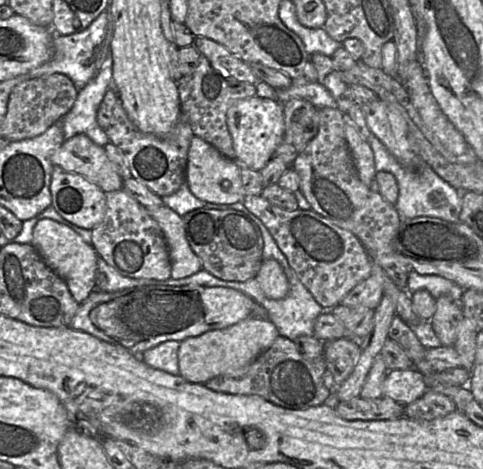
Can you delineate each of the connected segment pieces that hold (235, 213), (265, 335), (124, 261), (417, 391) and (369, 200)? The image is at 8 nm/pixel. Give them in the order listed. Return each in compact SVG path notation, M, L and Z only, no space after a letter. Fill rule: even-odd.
M198 208L186 213L182 218L186 238L194 253L199 257L202 269L226 281L242 282L255 277L263 260L263 237L257 225L256 216L248 210Z
M250 316L227 328L207 331L188 337L178 349L179 375L192 383L205 384L216 376L243 377L251 363L279 336L276 326L267 317Z
M124 189L105 192L106 212L102 221L91 230L91 245L110 267L118 274L135 278L166 280L171 275L171 261L163 232L147 208L130 196Z
M415 368L390 370L384 381L384 396L407 406L427 391L423 375Z
M326 107L318 110L318 116L316 135L291 165L300 178L299 190L310 209L336 226L353 233L372 262L381 266L397 286L406 290L411 270L393 248L393 238L403 220L402 216L379 192L373 192L359 179L345 138L344 127L349 122L345 114L338 108Z

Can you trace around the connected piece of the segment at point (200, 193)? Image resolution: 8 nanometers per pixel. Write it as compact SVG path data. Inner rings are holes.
M196 136L192 138L188 150L185 183L197 198L216 204L242 202L245 194L240 169L241 165L236 160L226 158L201 138Z

